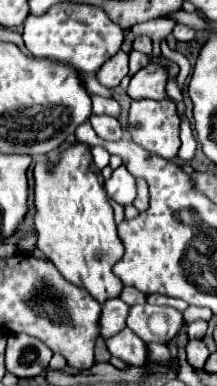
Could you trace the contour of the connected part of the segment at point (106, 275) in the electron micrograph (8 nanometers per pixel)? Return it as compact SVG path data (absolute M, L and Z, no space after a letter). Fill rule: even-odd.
M73 143L57 163L39 161L35 175L35 225L37 249L41 249L57 267L57 271L73 285L85 287L99 303L119 297L123 285L113 275L113 265L121 259L123 247L117 239L113 207L105 195L101 179L91 171L91 145Z

